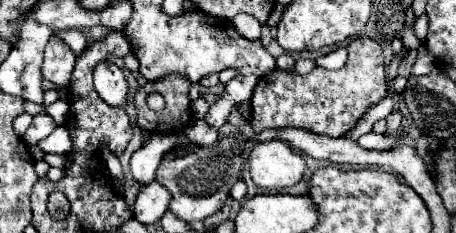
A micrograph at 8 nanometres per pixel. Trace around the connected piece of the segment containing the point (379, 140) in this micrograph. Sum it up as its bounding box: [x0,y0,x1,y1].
[358,132,404,150]

